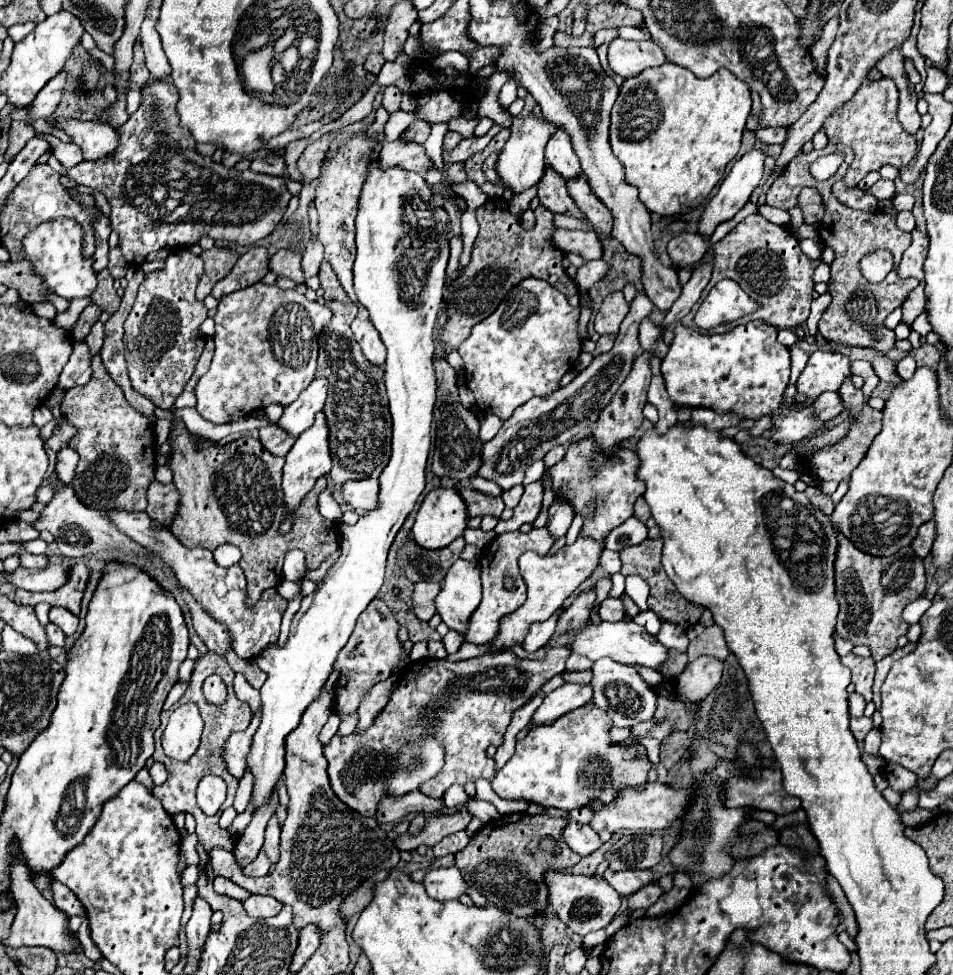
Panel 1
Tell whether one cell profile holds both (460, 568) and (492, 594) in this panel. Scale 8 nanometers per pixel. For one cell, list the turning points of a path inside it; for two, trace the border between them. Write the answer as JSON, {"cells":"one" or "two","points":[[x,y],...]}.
{"cells":"two","points":[[466,639],[471,616],[482,600],[481,567],[478,561]]}

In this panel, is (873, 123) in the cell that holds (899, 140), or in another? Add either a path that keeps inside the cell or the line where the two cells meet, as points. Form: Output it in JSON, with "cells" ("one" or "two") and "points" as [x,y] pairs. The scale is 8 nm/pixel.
{"cells":"one","points":[[881,139]]}

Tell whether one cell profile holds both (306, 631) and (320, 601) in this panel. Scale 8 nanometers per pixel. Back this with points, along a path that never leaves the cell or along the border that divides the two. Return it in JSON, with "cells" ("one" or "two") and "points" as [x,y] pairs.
{"cells":"one","points":[[317,616]]}

